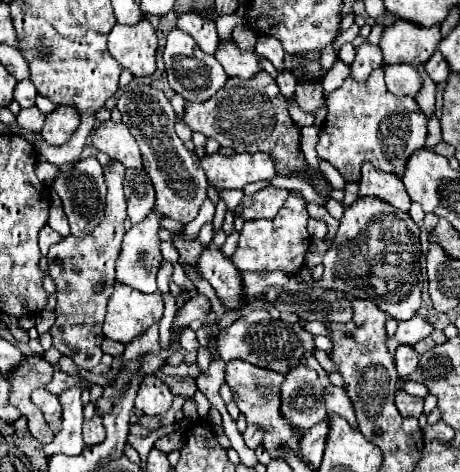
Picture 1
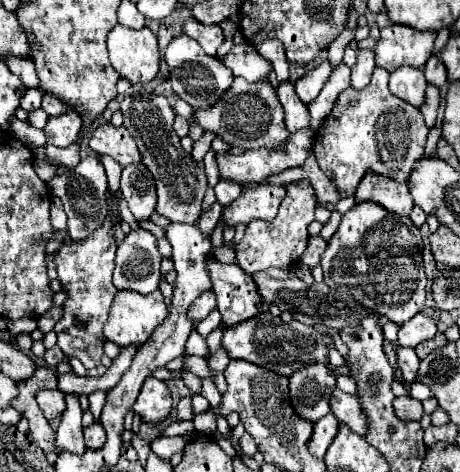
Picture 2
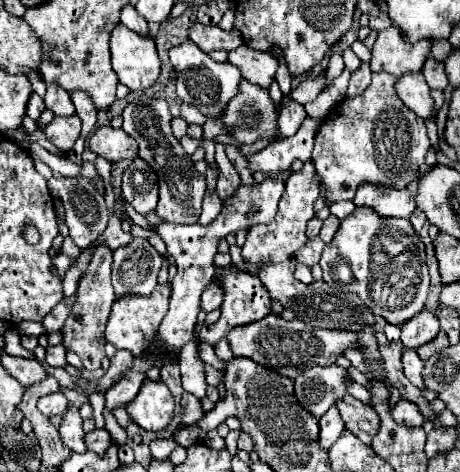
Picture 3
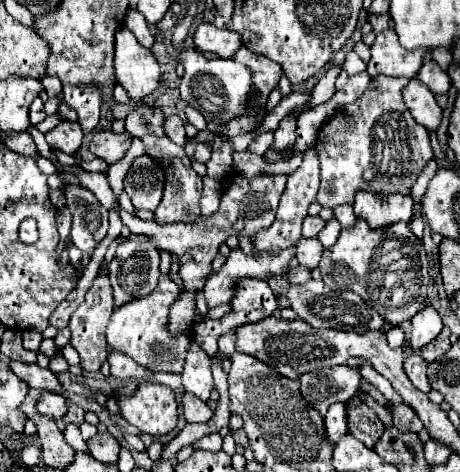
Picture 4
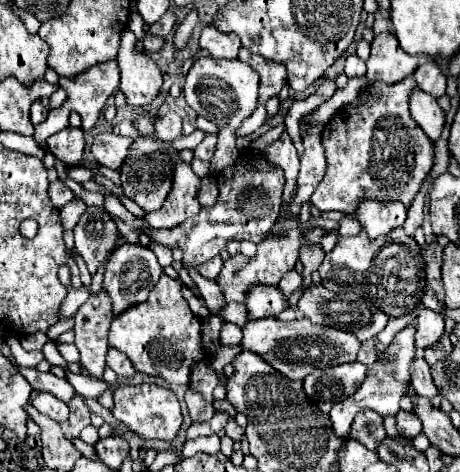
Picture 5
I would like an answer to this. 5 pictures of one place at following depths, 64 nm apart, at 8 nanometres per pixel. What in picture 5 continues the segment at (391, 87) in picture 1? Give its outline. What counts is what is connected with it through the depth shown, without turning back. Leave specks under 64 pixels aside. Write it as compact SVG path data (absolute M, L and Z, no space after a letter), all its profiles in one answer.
M418 86L410 94L410 114L418 122L418 126L428 134L430 140L438 140L444 124L444 112L438 106L436 98L428 96L428 92Z

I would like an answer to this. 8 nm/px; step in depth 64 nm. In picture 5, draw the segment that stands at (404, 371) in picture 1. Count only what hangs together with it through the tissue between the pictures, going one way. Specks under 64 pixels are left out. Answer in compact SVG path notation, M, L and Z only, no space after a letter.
M414 358L410 364L410 382L414 386L414 390L420 396L426 398L434 398L438 394L438 388L432 384L432 376L430 376L430 366L426 364L424 358Z

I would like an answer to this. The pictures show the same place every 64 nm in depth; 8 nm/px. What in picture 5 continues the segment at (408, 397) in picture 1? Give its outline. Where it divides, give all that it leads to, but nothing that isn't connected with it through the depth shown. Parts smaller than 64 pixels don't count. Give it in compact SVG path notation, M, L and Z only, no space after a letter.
M400 410L396 414L396 424L398 424L398 432L404 436L404 438L414 438L422 432L422 424L420 424L420 418L412 412L406 412L406 410Z

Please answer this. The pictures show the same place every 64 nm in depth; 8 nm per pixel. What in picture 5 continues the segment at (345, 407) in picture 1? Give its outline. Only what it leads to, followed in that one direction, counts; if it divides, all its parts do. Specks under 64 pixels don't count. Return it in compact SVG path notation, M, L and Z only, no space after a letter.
M364 410L364 412L356 414L356 418L352 422L350 438L364 444L368 450L376 450L380 440L384 440L384 436L386 436L386 430L382 426L380 414L376 414L372 410Z

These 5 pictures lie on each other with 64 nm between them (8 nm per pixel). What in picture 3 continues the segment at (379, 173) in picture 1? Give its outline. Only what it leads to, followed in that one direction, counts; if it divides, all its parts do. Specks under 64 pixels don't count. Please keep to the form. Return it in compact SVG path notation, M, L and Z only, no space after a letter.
M364 182L356 190L354 198L356 206L370 206L380 216L396 216L396 218L410 218L414 212L414 192L410 188L388 188L384 184L370 184Z

